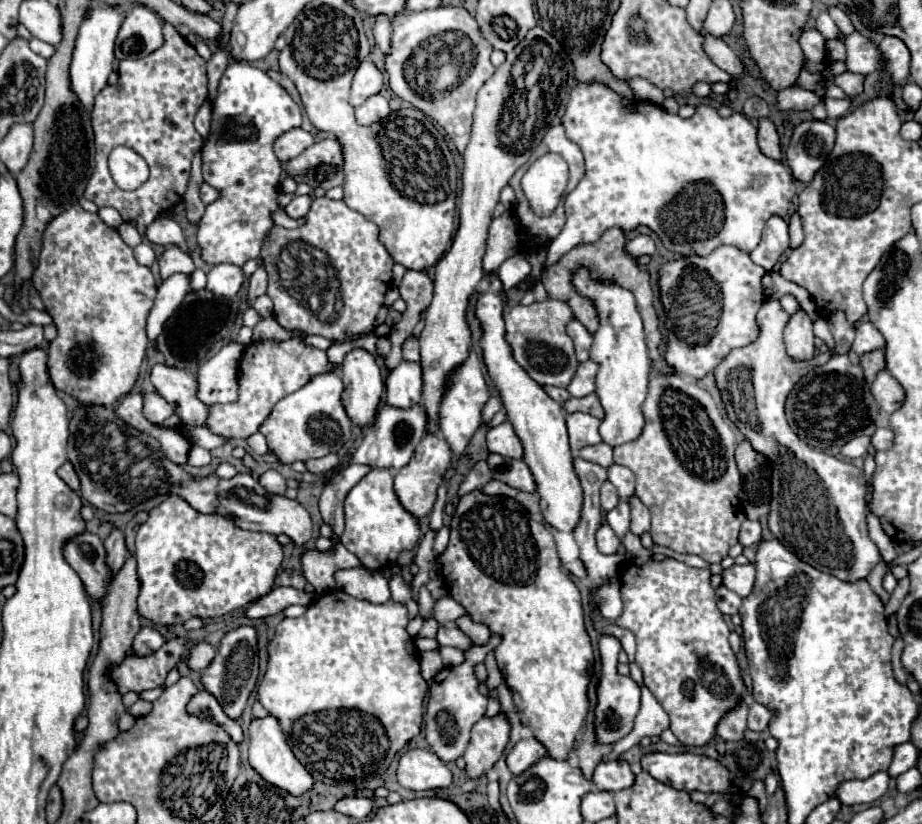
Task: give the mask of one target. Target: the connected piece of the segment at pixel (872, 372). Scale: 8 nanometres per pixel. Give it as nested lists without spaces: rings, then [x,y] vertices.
[[[872,350],[872,352],[868,352],[868,354],[862,354],[862,356],[860,356],[860,366],[864,368],[864,378],[866,378],[866,382],[872,382],[872,380],[876,378],[876,372],[886,366],[882,350]]]

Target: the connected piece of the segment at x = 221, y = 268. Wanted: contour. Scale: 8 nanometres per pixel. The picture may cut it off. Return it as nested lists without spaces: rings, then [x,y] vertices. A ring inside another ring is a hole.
[[[216,264],[208,272],[208,290],[212,290],[218,296],[234,298],[244,282],[244,272],[240,266],[234,264]]]

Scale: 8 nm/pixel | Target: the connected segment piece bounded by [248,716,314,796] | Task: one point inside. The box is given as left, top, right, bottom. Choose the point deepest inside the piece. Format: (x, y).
(269, 755)

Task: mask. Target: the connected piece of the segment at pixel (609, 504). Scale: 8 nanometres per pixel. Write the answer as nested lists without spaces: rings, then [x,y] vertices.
[[[608,480],[602,484],[602,490],[600,490],[600,502],[602,502],[602,508],[604,508],[606,512],[610,512],[610,510],[618,504],[618,494],[616,494],[614,486],[612,486]]]

